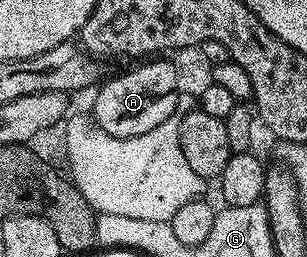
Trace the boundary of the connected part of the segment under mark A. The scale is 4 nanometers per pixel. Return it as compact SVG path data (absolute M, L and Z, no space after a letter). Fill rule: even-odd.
M158 57L147 61L110 80L97 95L94 103L95 122L104 132L118 138L142 135L173 113L170 109L160 109L160 65L165 65L168 59Z

